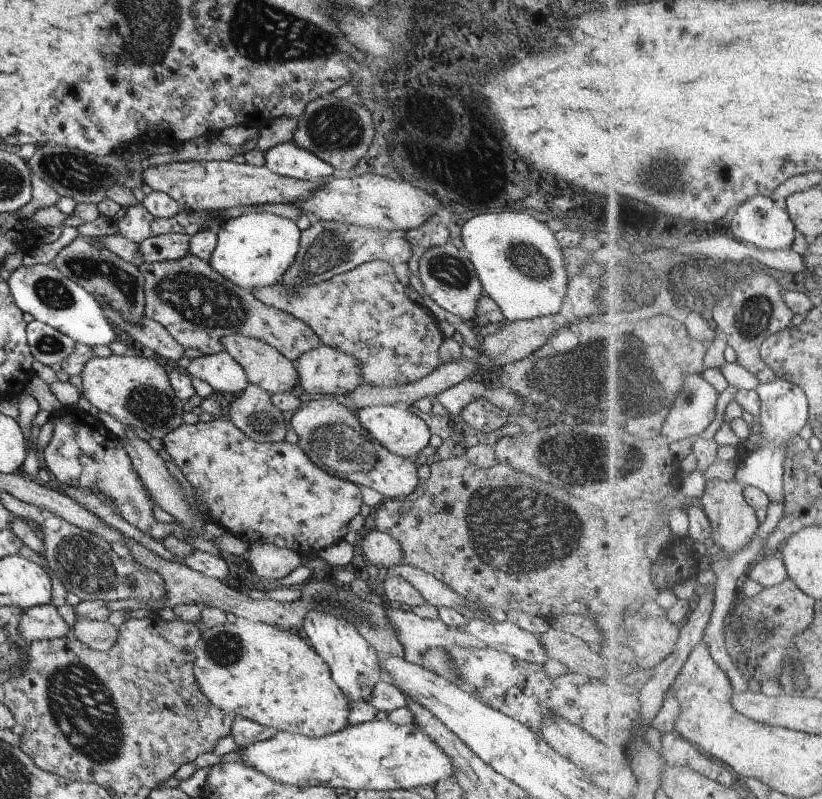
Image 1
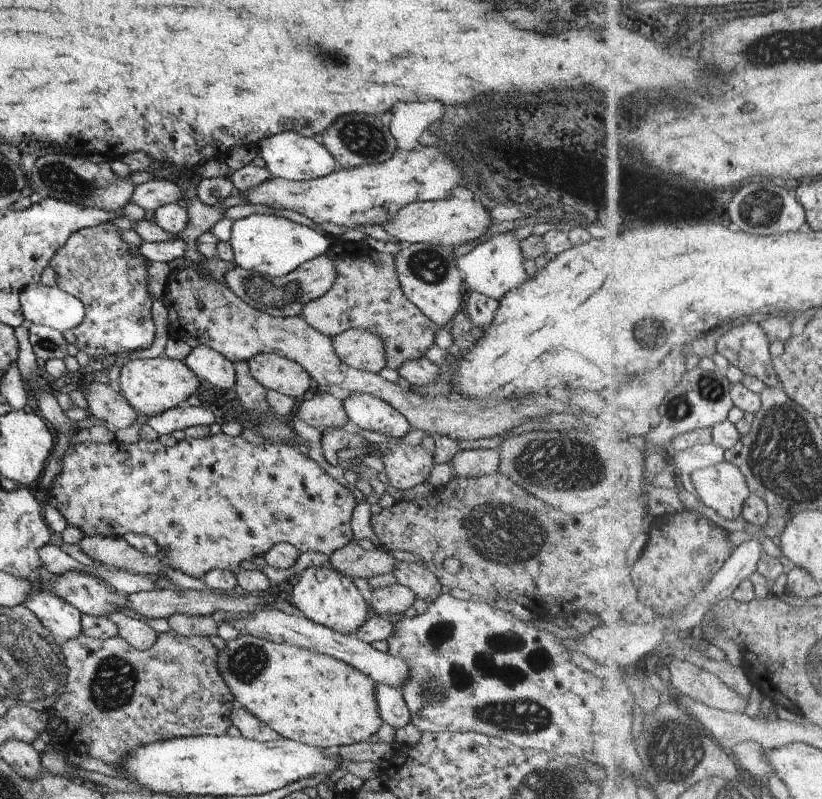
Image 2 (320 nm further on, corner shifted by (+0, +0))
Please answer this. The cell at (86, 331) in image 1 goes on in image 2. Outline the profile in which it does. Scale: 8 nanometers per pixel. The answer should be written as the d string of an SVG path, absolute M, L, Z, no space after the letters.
M30 284L21 290L18 299L22 318L33 325L46 326L62 333L82 322L83 305L59 287Z

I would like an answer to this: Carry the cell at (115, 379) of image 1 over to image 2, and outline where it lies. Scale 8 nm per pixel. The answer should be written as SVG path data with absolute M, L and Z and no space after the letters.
M157 356L150 359L124 360L115 370L119 392L123 398L146 417L164 413L167 409L184 404L191 394L195 394L200 380L182 361L169 357Z

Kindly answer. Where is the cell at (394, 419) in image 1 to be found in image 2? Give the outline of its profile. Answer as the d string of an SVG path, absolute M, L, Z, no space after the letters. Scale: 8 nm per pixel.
M352 393L342 400L342 409L353 428L399 438L411 428L405 417L390 404L367 393Z

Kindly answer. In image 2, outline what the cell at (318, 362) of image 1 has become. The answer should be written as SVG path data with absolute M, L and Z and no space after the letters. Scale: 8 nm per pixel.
M350 328L330 341L334 354L350 368L377 374L385 366L383 343L368 330Z

